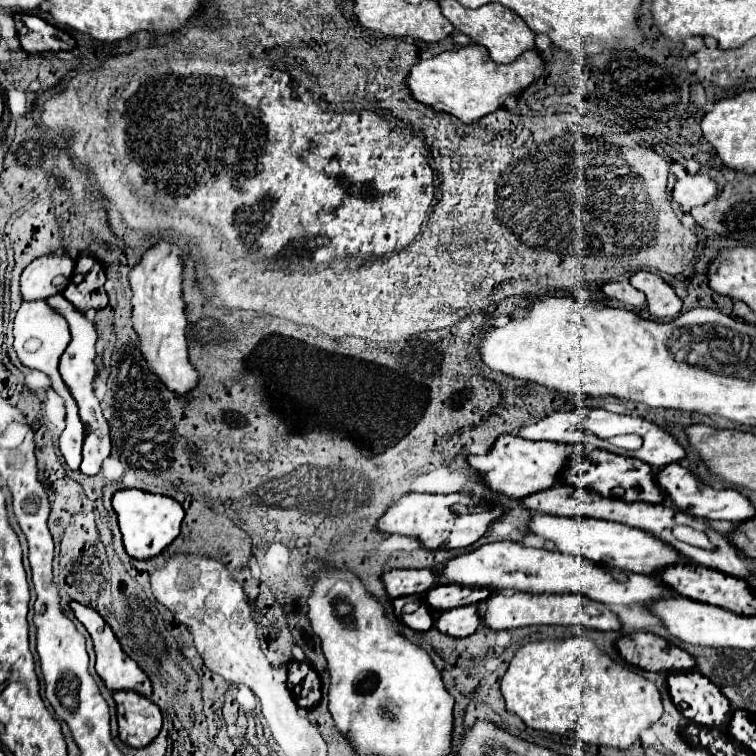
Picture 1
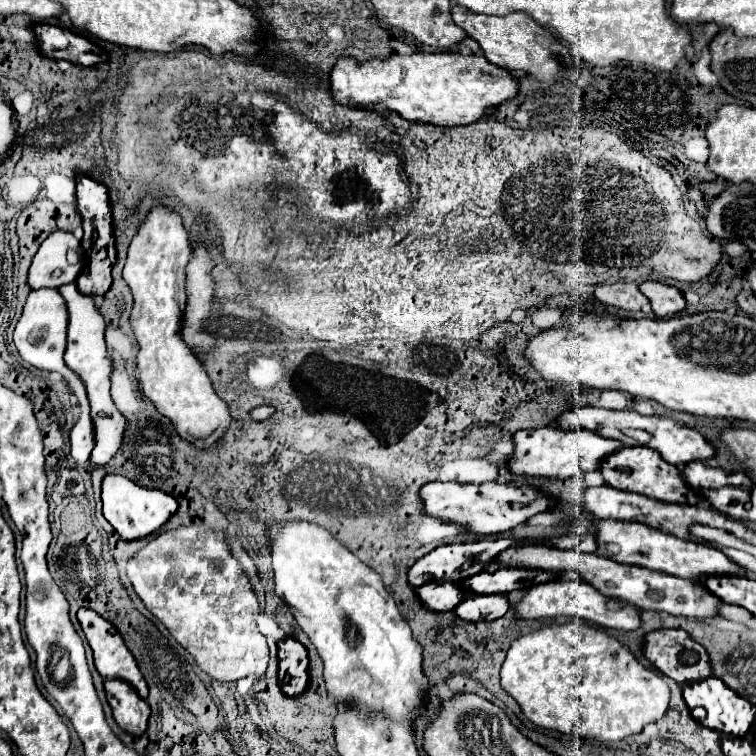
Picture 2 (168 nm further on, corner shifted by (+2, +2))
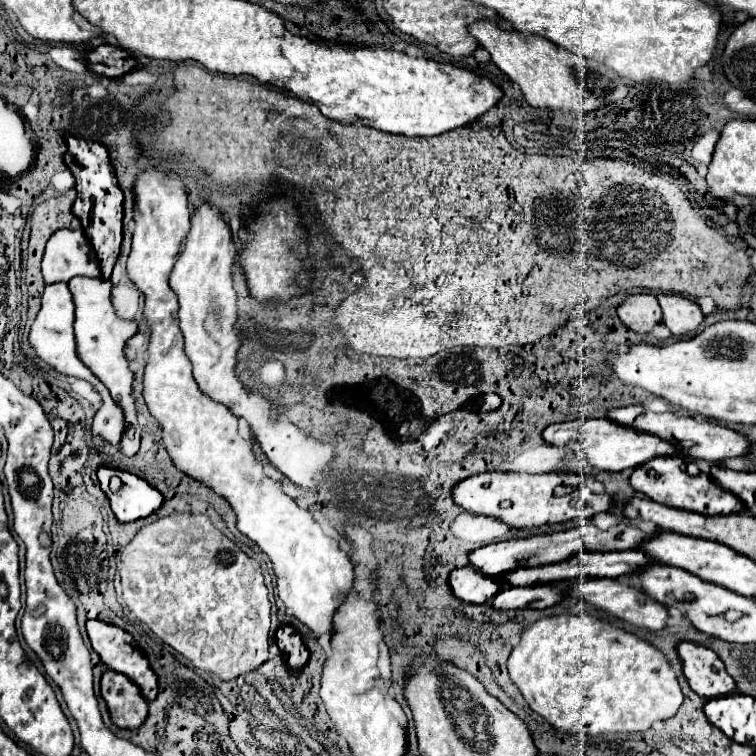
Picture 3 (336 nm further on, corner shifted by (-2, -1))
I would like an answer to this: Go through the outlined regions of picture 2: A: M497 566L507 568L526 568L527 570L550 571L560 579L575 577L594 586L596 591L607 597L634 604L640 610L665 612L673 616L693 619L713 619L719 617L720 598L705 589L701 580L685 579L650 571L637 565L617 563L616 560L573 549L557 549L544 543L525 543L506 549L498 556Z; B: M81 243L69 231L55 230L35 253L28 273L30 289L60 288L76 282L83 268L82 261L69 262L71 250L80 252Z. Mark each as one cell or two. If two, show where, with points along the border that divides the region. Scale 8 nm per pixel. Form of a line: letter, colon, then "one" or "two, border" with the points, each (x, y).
A: one
B: one

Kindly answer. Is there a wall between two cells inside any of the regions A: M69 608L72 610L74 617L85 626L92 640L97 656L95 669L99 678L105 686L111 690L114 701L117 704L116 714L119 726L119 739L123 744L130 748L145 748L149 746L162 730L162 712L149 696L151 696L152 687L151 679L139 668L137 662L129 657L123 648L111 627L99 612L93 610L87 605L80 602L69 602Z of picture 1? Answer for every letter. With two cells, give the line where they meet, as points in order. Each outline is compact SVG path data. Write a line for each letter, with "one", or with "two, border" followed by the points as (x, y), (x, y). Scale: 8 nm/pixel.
A: two, border (114, 693), (117, 690), (131, 690), (148, 698)

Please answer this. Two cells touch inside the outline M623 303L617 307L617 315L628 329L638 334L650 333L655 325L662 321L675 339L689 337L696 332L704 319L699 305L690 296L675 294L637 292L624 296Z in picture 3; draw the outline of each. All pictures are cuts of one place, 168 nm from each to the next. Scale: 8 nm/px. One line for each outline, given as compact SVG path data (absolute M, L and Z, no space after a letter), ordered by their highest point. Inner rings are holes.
M648 291L628 294L622 301L616 309L617 315L633 332L650 333L654 326L662 321L662 310L656 293Z
M656 293L662 310L662 323L675 339L689 337L704 319L699 305L690 296Z

